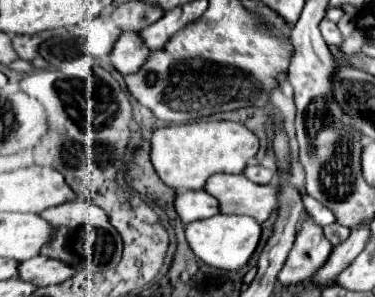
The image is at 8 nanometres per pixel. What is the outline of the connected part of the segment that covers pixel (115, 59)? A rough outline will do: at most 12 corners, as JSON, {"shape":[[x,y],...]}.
{"shape":[[123,31],[109,61],[121,75],[149,57],[139,31]]}

